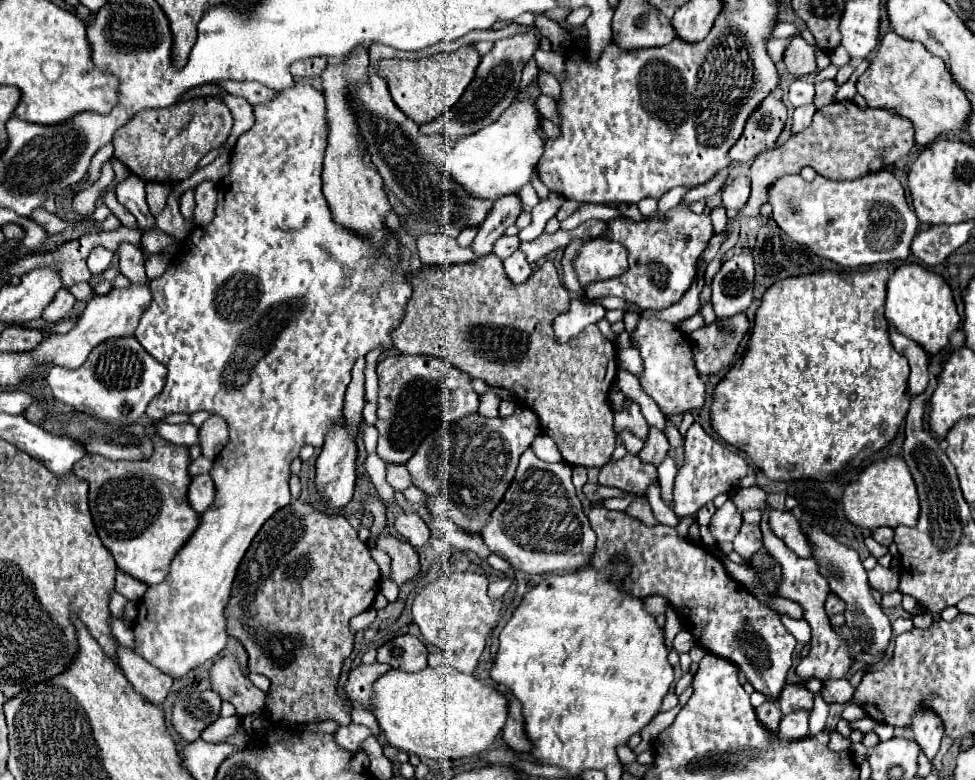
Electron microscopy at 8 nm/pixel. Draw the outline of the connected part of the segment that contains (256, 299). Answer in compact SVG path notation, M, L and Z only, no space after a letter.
M295 84L293 88L279 92L275 100L269 104L259 104L253 108L255 112L255 124L251 130L239 136L233 154L231 154L231 172L217 182L219 190L219 202L215 210L215 220L207 228L193 228L189 238L183 240L179 254L171 260L167 272L149 282L149 288L153 288L153 304L143 312L141 322L135 330L135 338L139 344L161 364L165 364L167 372L167 384L159 396L155 396L149 402L147 416L155 422L161 422L169 414L193 414L199 410L209 410L213 414L219 414L227 420L229 424L229 442L221 450L221 454L215 460L215 466L211 470L211 478L215 480L217 488L217 498L213 506L201 516L201 522L195 530L195 534L189 538L189 542L179 550L177 558L171 564L169 576L157 584L149 586L145 592L143 600L139 600L139 616L137 616L137 626L133 628L135 632L135 652L143 656L149 664L159 668L161 672L169 674L171 678L181 678L189 670L201 666L203 662L215 658L227 642L227 632L225 632L225 606L231 594L231 584L237 572L237 566L241 558L245 556L251 540L259 532L259 528L279 510L285 508L291 502L291 492L289 492L289 464L293 458L297 458L301 446L311 444L311 446L323 446L325 436L329 430L339 426L343 422L343 394L347 384L351 382L351 368L353 362L359 356L365 356L367 352L381 348L383 352L393 348L391 332L401 324L403 314L405 314L405 304L411 296L411 284L405 280L407 274L397 270L399 264L399 230L389 230L389 240L383 244L381 250L377 250L369 240L361 238L359 234L353 234L353 230L347 230L339 226L329 210L329 204L321 192L321 164L323 164L323 154L327 146L327 120L325 120L325 98L321 92L311 88L309 84Z

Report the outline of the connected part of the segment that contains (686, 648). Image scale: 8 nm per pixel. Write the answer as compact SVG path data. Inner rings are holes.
M687 630L680 631L672 642L673 648L678 653L688 653L695 645L691 632Z

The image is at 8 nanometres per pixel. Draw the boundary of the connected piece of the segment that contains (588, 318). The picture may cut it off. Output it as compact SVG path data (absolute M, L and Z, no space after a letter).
M573 300L567 314L557 316L557 340L567 342L577 336L585 326L597 324L605 316L605 308L601 304L585 304L581 300Z

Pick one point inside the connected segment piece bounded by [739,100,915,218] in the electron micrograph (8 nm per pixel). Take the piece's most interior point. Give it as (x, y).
(844, 142)

